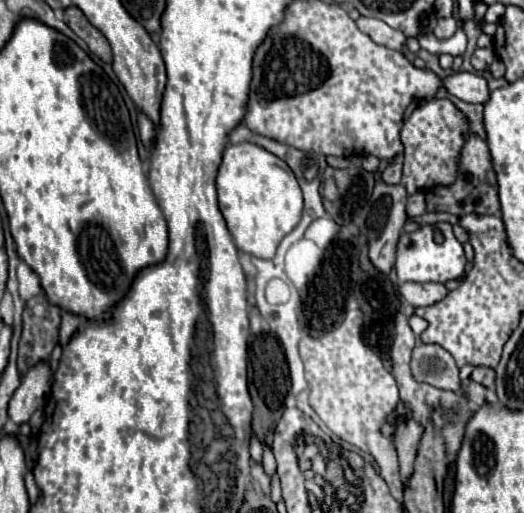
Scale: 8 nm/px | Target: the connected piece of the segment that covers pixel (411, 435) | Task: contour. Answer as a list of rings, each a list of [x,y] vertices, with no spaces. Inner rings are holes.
[[[398,427],[396,449],[398,449],[398,459],[400,459],[400,477],[404,485],[408,483],[412,475],[422,433],[424,433],[424,427]]]

